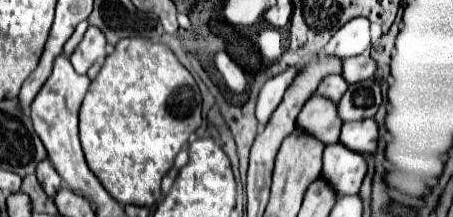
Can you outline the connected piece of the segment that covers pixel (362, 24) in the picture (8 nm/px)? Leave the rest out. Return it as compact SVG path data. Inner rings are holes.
M354 18L344 24L338 34L322 48L320 56L334 56L340 60L360 56L370 46L370 22L366 18Z

